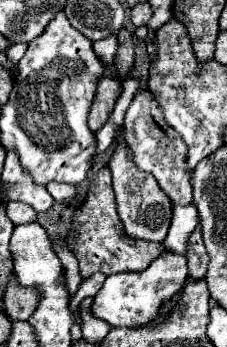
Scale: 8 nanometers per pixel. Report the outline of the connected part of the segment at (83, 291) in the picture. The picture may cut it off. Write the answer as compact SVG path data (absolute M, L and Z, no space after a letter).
M100 272L95 273L88 279L83 279L78 291L76 292L76 295L74 296L74 299L72 299L70 302L70 310L76 311L84 298L95 296L101 289L105 279L106 275Z

